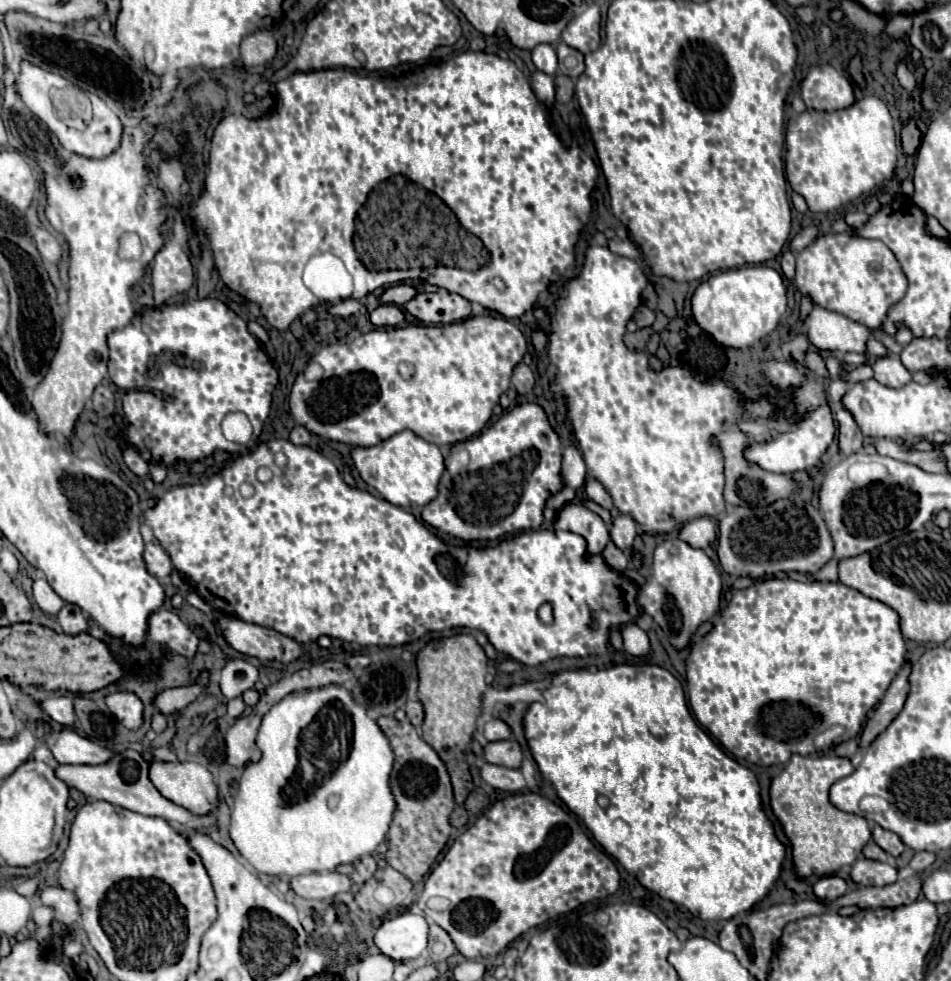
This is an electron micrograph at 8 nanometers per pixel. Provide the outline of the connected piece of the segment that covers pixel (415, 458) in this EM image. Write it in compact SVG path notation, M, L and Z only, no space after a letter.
M404 430L372 448L352 450L354 466L362 480L378 490L378 494L400 508L424 508L436 498L440 476L444 474L444 458L436 444L418 438L414 432Z

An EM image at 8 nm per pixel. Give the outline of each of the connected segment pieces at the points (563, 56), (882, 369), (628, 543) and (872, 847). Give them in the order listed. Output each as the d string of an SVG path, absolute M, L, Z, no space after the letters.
M564 42L558 44L556 52L558 52L558 62L560 62L560 72L576 80L584 72L584 56Z
M884 356L878 358L874 368L874 378L882 384L882 386L890 386L890 388L900 388L904 384L908 384L912 380L912 374L904 368L904 364L900 362L898 356Z
M620 514L614 518L614 526L610 530L610 536L612 536L612 542L628 552L634 544L634 538L636 538L636 522L632 516L626 516L626 514Z
M870 840L866 846L864 846L864 850L862 850L862 854L866 856L866 858L870 858L870 860L880 860L880 862L886 862L886 852L874 842L874 840Z

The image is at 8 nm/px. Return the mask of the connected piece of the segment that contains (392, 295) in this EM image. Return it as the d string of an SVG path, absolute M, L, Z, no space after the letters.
M398 284L398 286L388 288L388 290L382 294L382 302L386 302L386 304L396 304L396 306L404 306L404 304L406 304L408 300L412 300L416 294L418 294L418 290L416 290L414 286Z

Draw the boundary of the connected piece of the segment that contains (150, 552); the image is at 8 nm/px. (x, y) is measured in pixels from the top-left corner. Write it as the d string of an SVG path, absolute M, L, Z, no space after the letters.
M156 540L146 544L146 548L144 548L144 562L148 566L148 572L152 572L156 578L166 578L174 570L170 556L166 554L164 548L160 548L160 544L156 544Z

